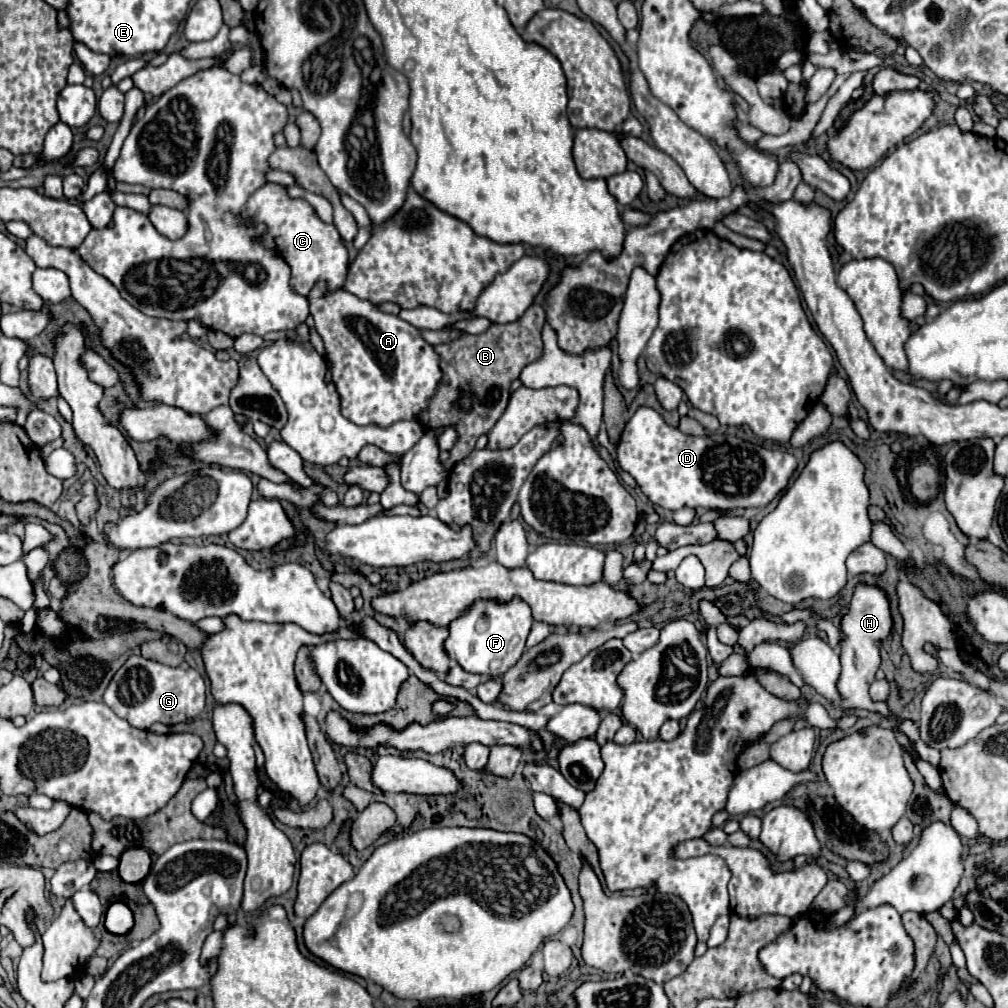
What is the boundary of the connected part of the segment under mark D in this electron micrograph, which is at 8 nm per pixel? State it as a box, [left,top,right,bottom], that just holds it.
[617,407,797,511]

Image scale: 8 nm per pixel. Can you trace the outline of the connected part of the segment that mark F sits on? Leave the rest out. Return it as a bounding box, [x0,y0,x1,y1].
[445,597,533,677]

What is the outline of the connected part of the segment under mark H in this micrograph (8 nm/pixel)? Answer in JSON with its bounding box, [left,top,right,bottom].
[837,583,893,717]

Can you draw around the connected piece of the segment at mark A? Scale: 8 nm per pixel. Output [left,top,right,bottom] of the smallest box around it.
[307,285,443,427]

